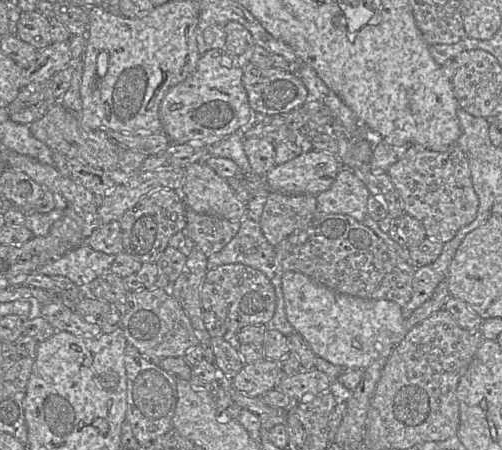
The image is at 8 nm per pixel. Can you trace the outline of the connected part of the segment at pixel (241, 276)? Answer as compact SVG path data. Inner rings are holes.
M237 263L209 270L200 297L203 310L214 313L234 333L255 324L267 325L276 307L275 290L269 279L261 271Z

